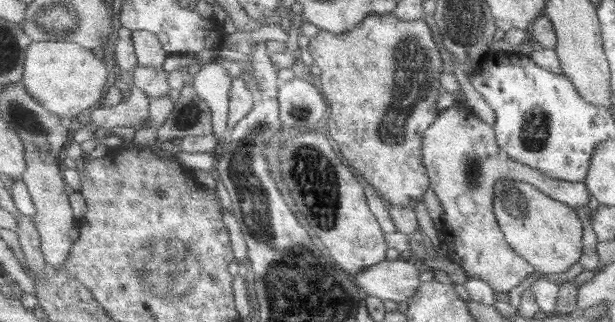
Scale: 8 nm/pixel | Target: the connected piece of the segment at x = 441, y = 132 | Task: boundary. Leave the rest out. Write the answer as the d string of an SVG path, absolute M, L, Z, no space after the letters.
M453 103L452 106L440 110L434 118L433 124L426 129L421 140L421 161L426 166L429 174L430 189L438 198L443 209L440 232L442 233L441 241L447 247L446 259L455 263L455 266L459 265L462 267L467 279L480 279L480 281L488 284L494 292L508 292L512 287L520 285L526 277L534 272L533 267L526 263L506 243L496 223L492 207L493 185L499 179L511 179L512 181L529 183L538 191L545 193L550 199L561 201L572 209L588 205L589 191L583 183L556 180L510 159L506 152L502 151L495 143L495 136L491 127L479 120L472 111L460 103Z

